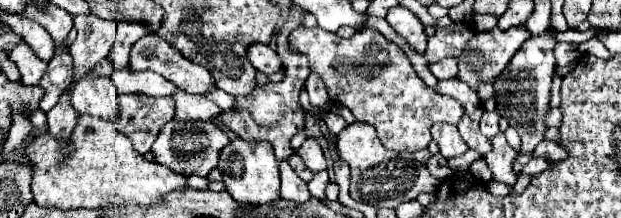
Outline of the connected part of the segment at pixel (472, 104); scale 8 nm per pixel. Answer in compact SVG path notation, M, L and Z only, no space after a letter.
M456 78L454 80L440 80L438 86L436 86L436 92L456 98L464 106L466 114L472 120L478 120L482 116L482 112L484 112L482 100L478 98L478 94L466 82L462 82L462 80L456 80Z

